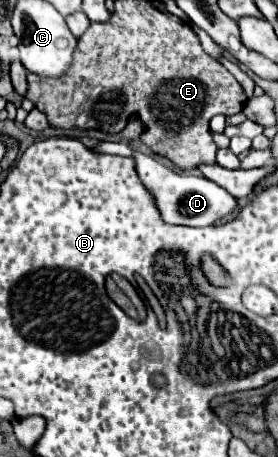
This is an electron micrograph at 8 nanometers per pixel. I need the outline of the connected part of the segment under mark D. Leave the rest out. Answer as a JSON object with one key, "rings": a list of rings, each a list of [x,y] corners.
{"rings":[[[100,143],[94,147],[98,153],[108,153],[108,155],[122,155],[122,157],[132,157],[136,161],[136,173],[144,185],[144,189],[152,191],[152,199],[156,201],[156,209],[160,217],[166,223],[172,225],[188,225],[188,227],[206,227],[216,223],[218,219],[226,217],[236,209],[236,199],[222,189],[220,185],[208,181],[206,177],[200,175],[190,175],[190,173],[178,173],[172,171],[170,167],[158,163],[154,157],[148,157],[140,151],[134,151],[128,143]]]}

